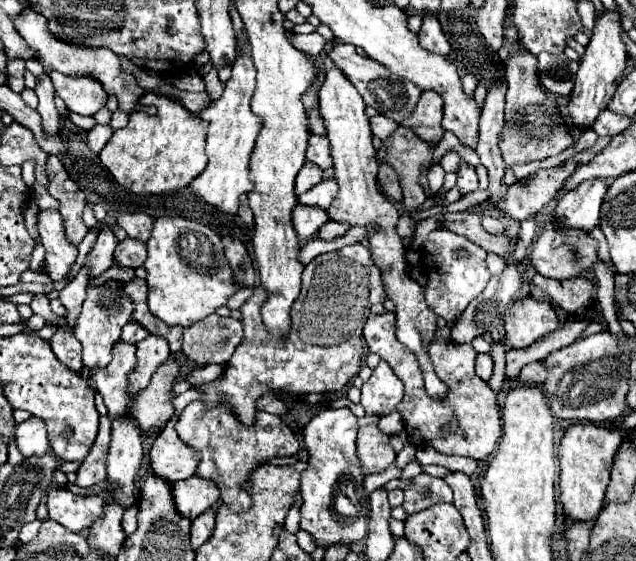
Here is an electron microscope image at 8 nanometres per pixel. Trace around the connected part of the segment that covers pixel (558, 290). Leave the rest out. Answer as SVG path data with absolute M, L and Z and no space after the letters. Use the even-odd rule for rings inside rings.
M541 274L533 276L533 284L539 286L545 296L561 306L567 312L575 312L591 302L595 294L595 286L587 278L567 278L567 280L553 280Z

